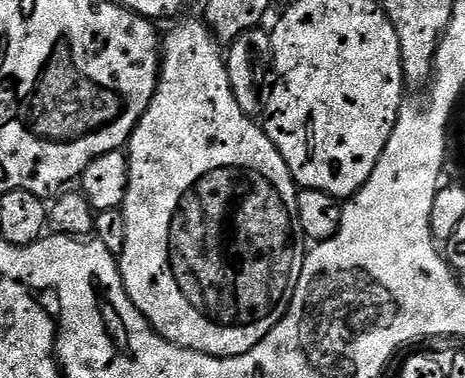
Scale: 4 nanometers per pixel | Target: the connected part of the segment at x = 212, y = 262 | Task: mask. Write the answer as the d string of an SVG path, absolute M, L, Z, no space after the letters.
M200 17L183 19L179 20L181 23L169 35L163 36L160 79L156 82L156 92L146 113L134 129L132 138L126 144L128 188L122 208L126 221L126 245L118 257L120 276L126 285L126 293L130 301L134 301L134 305L144 314L148 324L163 339L203 355L233 359L250 353L250 349L254 349L258 341L268 336L270 329L274 329L274 325L282 321L294 297L294 289L298 285L298 277L302 273L306 254L306 243L300 234L298 221L298 201L296 200L298 184L293 179L282 153L278 153L278 149L270 141L267 131L257 120L242 113L238 101L234 101L228 65L222 54L221 44L214 38L211 27Z

